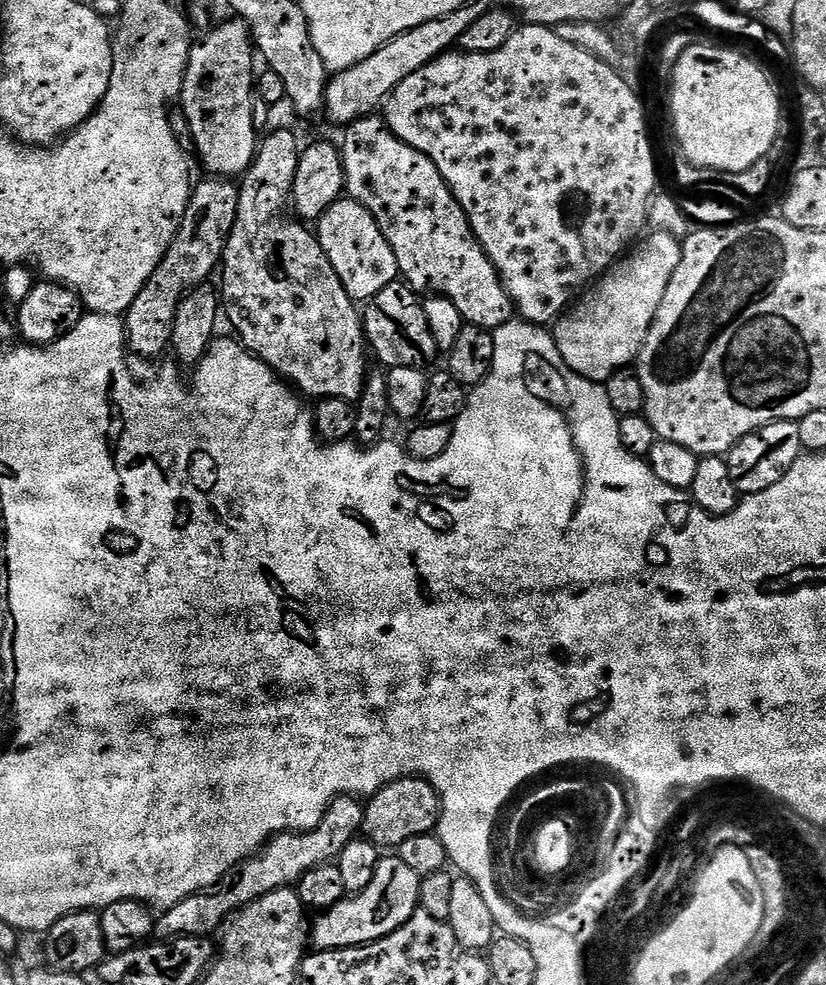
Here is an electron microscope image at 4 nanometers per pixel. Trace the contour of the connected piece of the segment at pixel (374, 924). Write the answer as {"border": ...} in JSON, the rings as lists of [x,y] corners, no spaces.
{"border":[[[385,855],[378,862],[378,870],[374,870],[374,878],[370,878],[370,886],[366,890],[355,894],[345,895],[334,906],[325,912],[319,913],[310,924],[310,944],[313,949],[321,952],[333,952],[339,948],[357,948],[363,944],[372,944],[375,940],[386,938],[394,930],[398,930],[406,923],[420,907],[420,882],[421,876],[414,874],[406,862],[400,860],[399,855]]]}

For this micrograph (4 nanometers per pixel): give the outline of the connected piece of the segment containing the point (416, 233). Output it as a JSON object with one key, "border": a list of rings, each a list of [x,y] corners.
{"border":[[[373,114],[356,120],[343,132],[344,141],[339,141],[338,147],[344,163],[347,195],[374,214],[374,222],[378,222],[386,242],[390,242],[390,250],[394,250],[394,258],[398,258],[400,276],[408,287],[420,294],[450,298],[450,302],[458,306],[458,314],[462,314],[467,323],[479,328],[495,330],[513,319],[512,300],[506,294],[500,275],[496,273],[486,250],[482,250],[462,206],[446,186],[442,174],[438,174],[438,166],[434,166],[426,154],[414,150],[414,146],[402,142],[393,134],[383,115]]]}

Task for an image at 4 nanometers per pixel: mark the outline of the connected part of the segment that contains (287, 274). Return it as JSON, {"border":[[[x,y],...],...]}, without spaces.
{"border":[[[274,128],[267,133],[269,136],[265,140],[263,137],[259,141],[257,154],[253,158],[248,171],[243,173],[242,179],[238,184],[240,189],[240,193],[238,194],[238,212],[234,218],[234,226],[230,230],[230,238],[226,242],[223,261],[218,269],[218,280],[220,276],[218,291],[222,301],[222,316],[225,321],[228,319],[232,323],[233,330],[237,332],[233,333],[238,337],[240,343],[253,356],[258,357],[263,364],[267,364],[277,376],[283,378],[289,385],[294,386],[297,393],[303,394],[305,397],[312,396],[311,398],[315,398],[316,400],[342,398],[343,400],[356,402],[359,401],[361,394],[364,393],[364,381],[370,375],[370,367],[368,368],[370,349],[366,343],[364,334],[364,321],[361,313],[358,311],[357,301],[348,297],[344,289],[344,283],[340,281],[338,274],[334,274],[334,266],[330,266],[330,258],[326,258],[326,250],[322,250],[320,240],[316,237],[315,231],[311,227],[305,226],[299,219],[293,218],[290,215],[292,187],[294,186],[294,178],[298,174],[298,162],[300,161],[302,143],[300,144],[299,138],[290,129]]]}

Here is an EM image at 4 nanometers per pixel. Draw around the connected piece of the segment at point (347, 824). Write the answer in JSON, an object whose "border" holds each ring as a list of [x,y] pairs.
{"border":[[[339,796],[330,802],[322,822],[314,826],[308,832],[278,832],[271,840],[264,843],[264,847],[253,856],[247,856],[242,862],[238,862],[226,873],[215,888],[209,888],[207,892],[195,892],[190,894],[182,902],[178,902],[173,908],[165,908],[159,913],[154,924],[154,932],[159,939],[170,940],[177,936],[202,936],[211,937],[211,932],[219,933],[223,929],[227,919],[234,912],[250,906],[255,900],[261,900],[266,894],[270,894],[279,888],[290,888],[299,884],[302,874],[314,870],[314,866],[331,864],[339,857],[342,850],[357,839],[364,831],[364,804],[355,796]]]}

